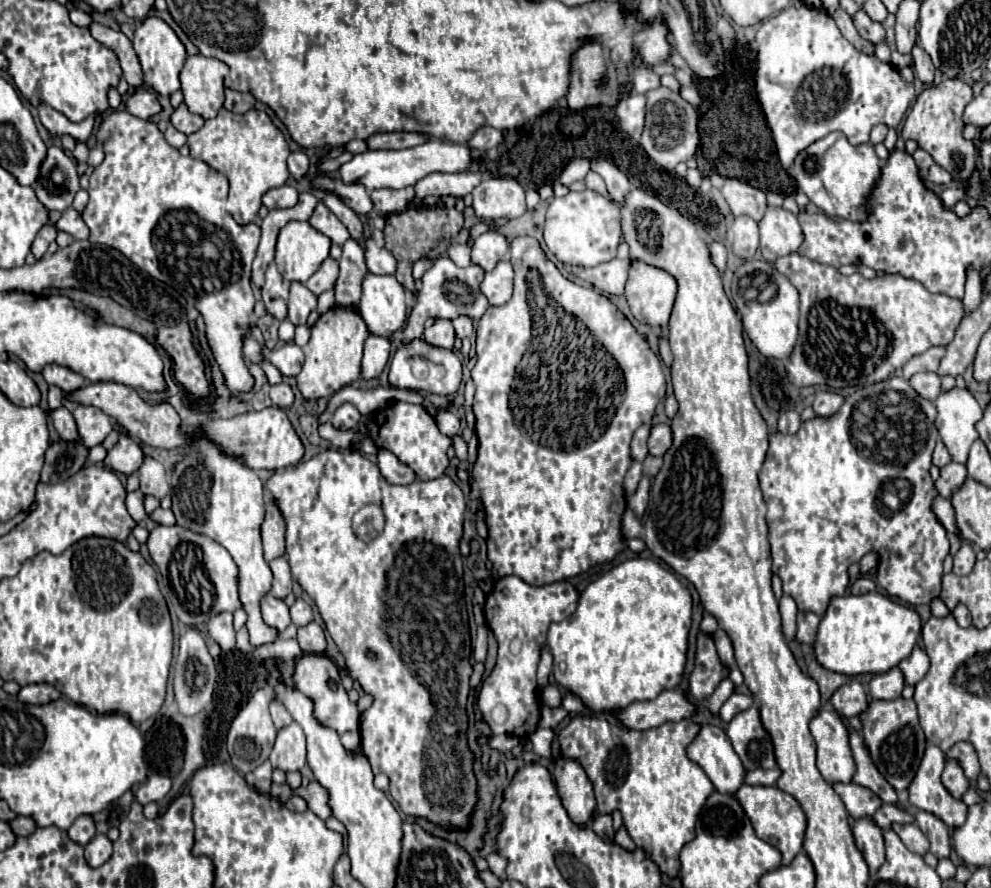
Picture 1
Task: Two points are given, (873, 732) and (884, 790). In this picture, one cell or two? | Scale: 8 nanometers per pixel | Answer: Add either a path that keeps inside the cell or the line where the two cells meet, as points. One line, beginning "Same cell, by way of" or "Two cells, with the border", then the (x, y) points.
Two cells, with the border (861, 733), (874, 765), (876, 765), (878, 771), (880, 771), (886, 778), (886, 781), (894, 787), (900, 796)

